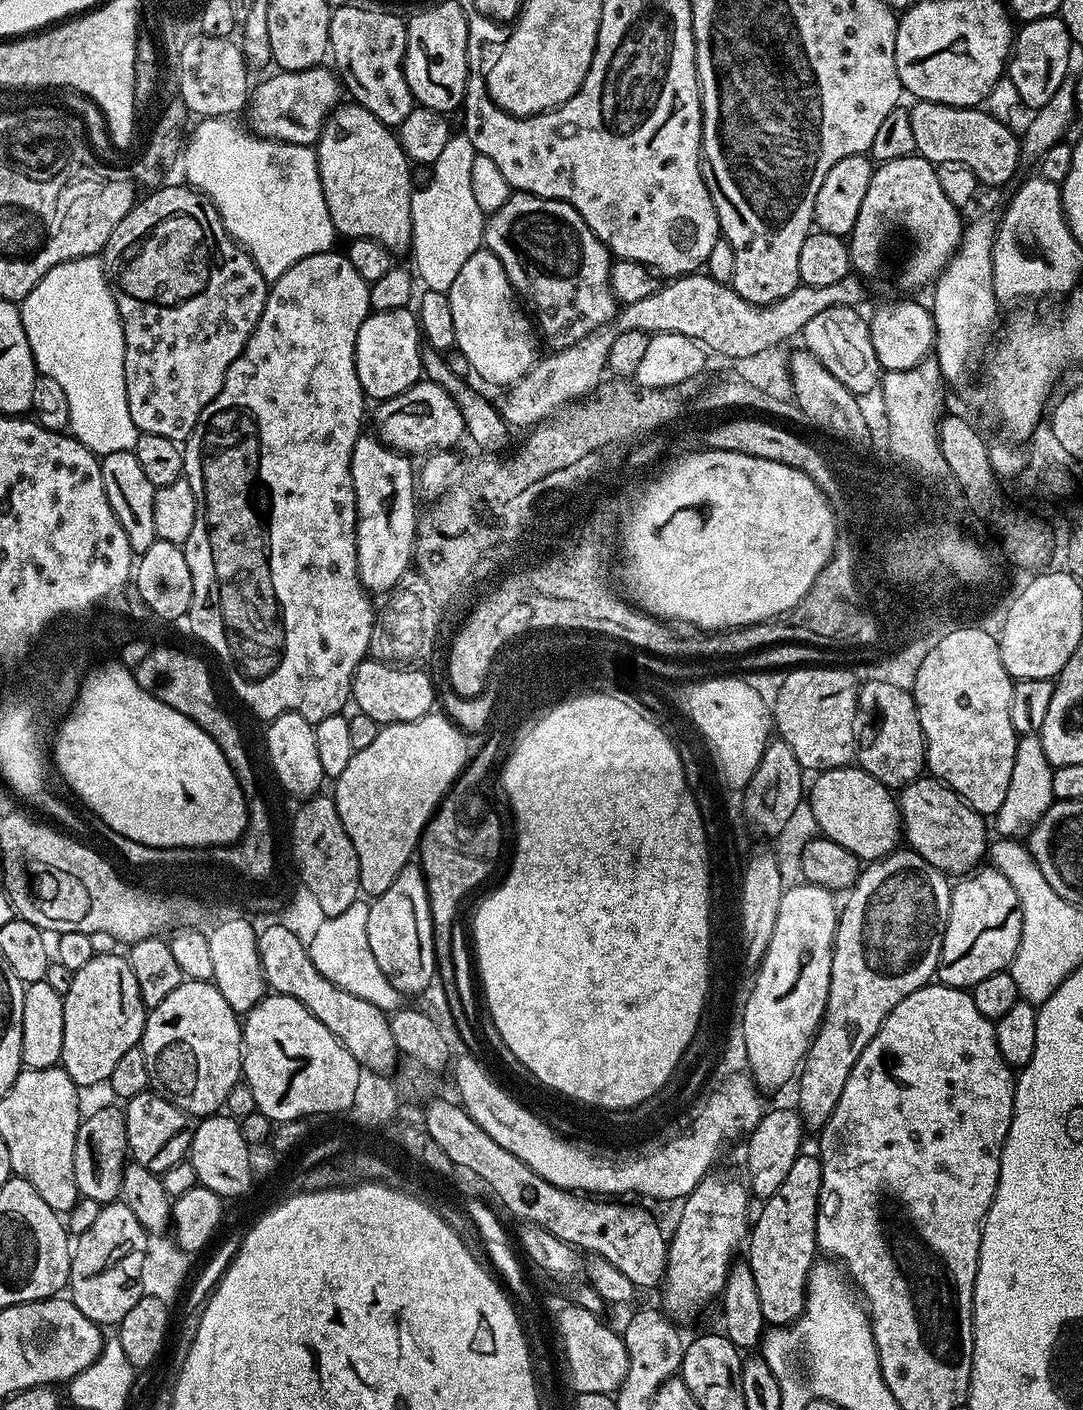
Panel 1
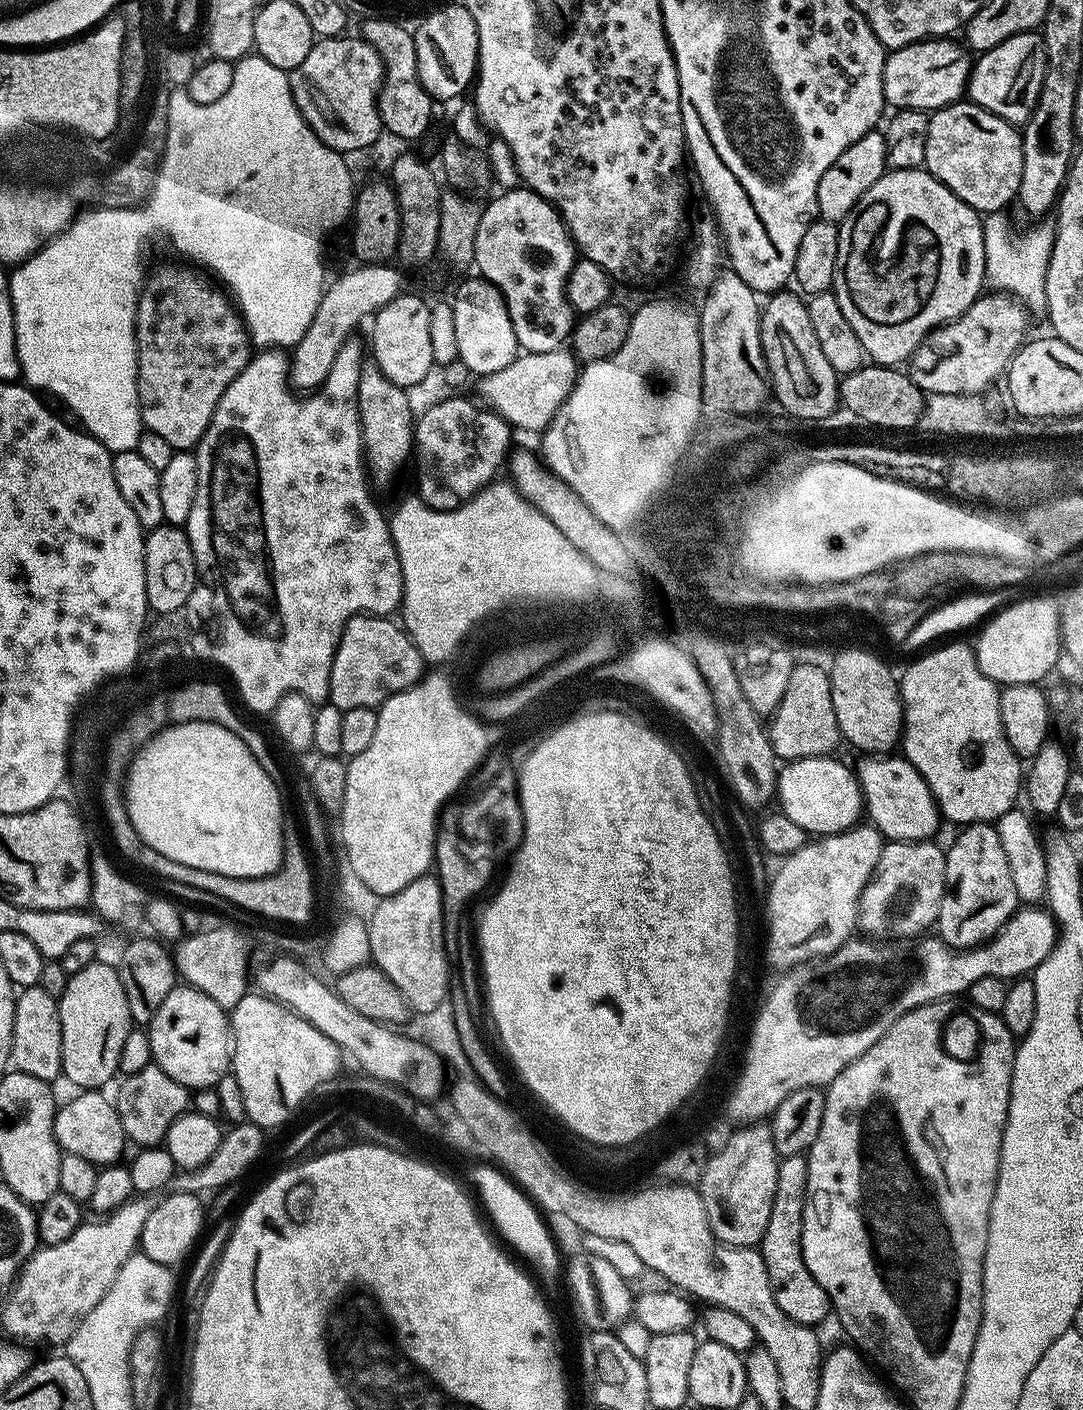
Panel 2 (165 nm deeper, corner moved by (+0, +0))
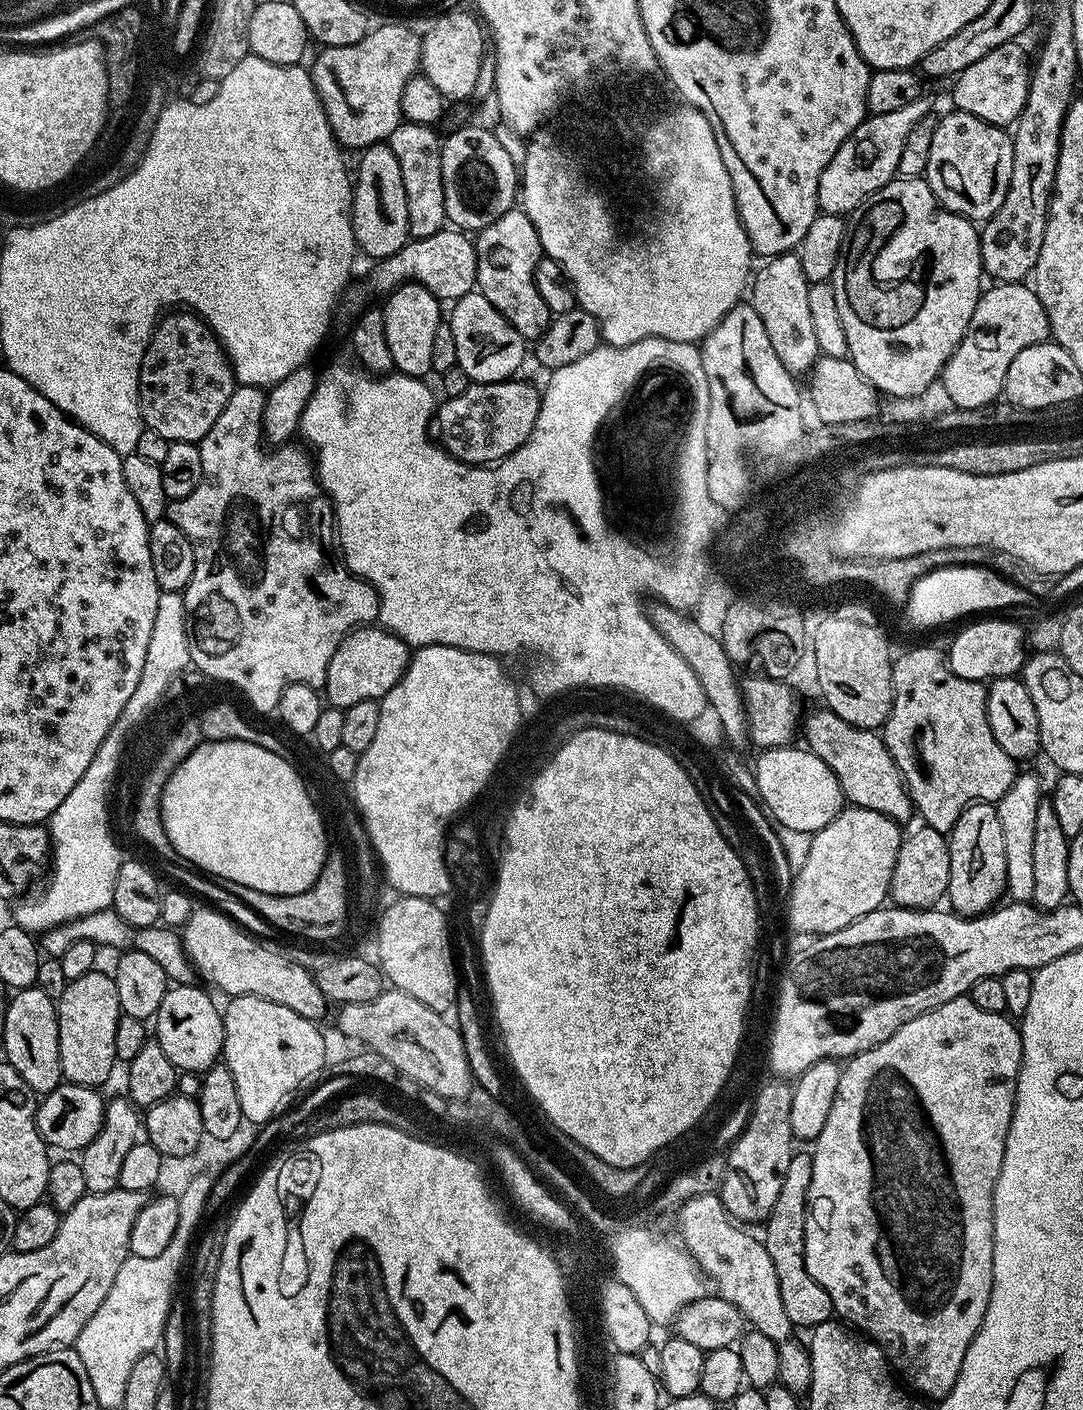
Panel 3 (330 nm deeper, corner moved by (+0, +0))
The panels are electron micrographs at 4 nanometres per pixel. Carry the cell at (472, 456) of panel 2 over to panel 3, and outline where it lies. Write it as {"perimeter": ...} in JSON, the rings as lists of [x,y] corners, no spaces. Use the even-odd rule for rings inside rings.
{"perimeter":[[[509,378],[489,384],[472,382],[466,390],[462,390],[462,394],[441,399],[442,402],[440,404],[439,401],[430,425],[431,439],[464,464],[487,466],[507,460],[510,454],[514,454],[514,450],[518,450],[527,442],[538,422],[541,389],[520,379]]]}

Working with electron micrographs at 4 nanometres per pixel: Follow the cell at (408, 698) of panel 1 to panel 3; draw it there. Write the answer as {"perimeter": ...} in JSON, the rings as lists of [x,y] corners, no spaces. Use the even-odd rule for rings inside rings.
{"perimeter":[[[360,626],[349,632],[334,650],[322,692],[331,707],[346,709],[354,702],[381,701],[404,676],[410,659],[409,645],[383,626]]]}

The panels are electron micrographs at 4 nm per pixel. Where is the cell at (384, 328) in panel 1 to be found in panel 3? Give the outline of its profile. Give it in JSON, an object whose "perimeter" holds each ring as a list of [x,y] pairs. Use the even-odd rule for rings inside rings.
{"perimeter":[[[406,282],[401,288],[387,293],[385,300],[388,301],[382,304],[382,311],[393,369],[406,376],[427,377],[432,372],[430,354],[434,354],[434,334],[438,334],[438,326],[442,322],[441,301],[421,284],[411,282]]]}

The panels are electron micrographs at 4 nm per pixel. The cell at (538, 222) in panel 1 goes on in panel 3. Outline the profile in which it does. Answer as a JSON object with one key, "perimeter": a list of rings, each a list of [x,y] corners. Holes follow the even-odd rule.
{"perimeter":[[[522,210],[502,214],[490,226],[475,233],[476,288],[508,319],[525,341],[532,342],[547,330],[550,313],[536,285],[536,267],[542,259],[538,230]]]}

